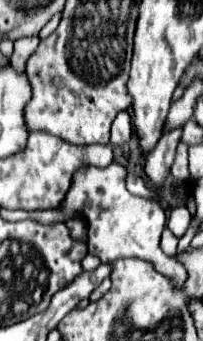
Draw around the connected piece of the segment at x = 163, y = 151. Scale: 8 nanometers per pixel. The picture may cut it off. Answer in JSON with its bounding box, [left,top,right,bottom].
[145,127,181,189]

